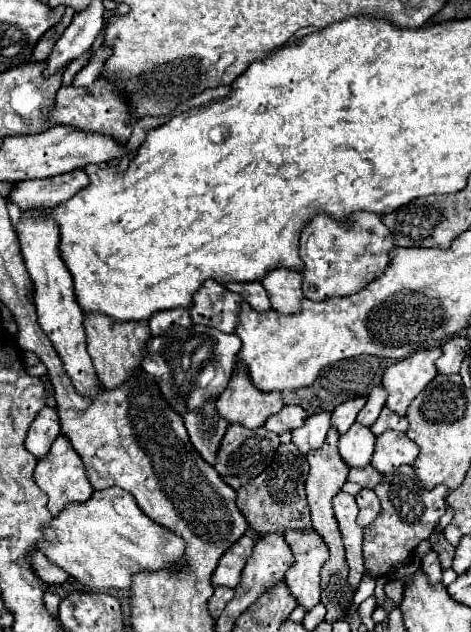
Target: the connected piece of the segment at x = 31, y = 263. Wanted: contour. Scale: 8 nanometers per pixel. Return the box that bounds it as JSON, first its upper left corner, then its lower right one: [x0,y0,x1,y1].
[16,210,100,398]

